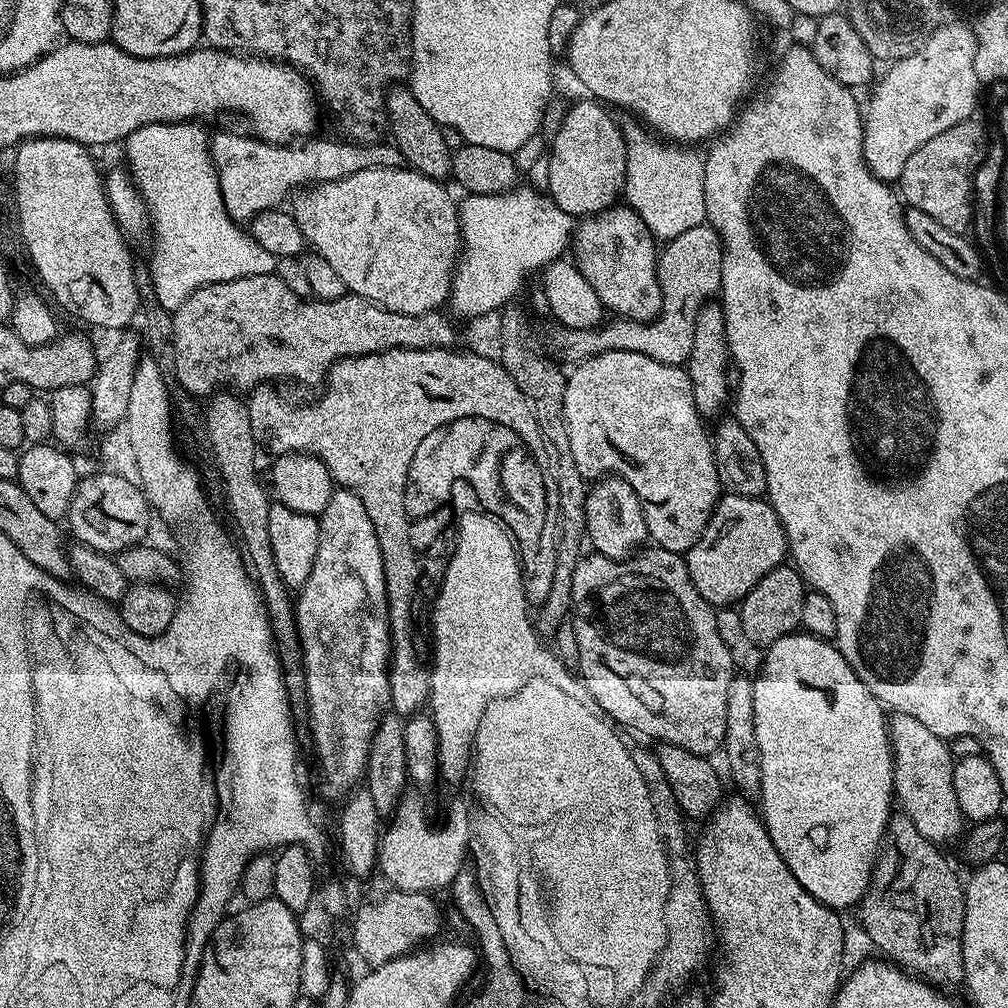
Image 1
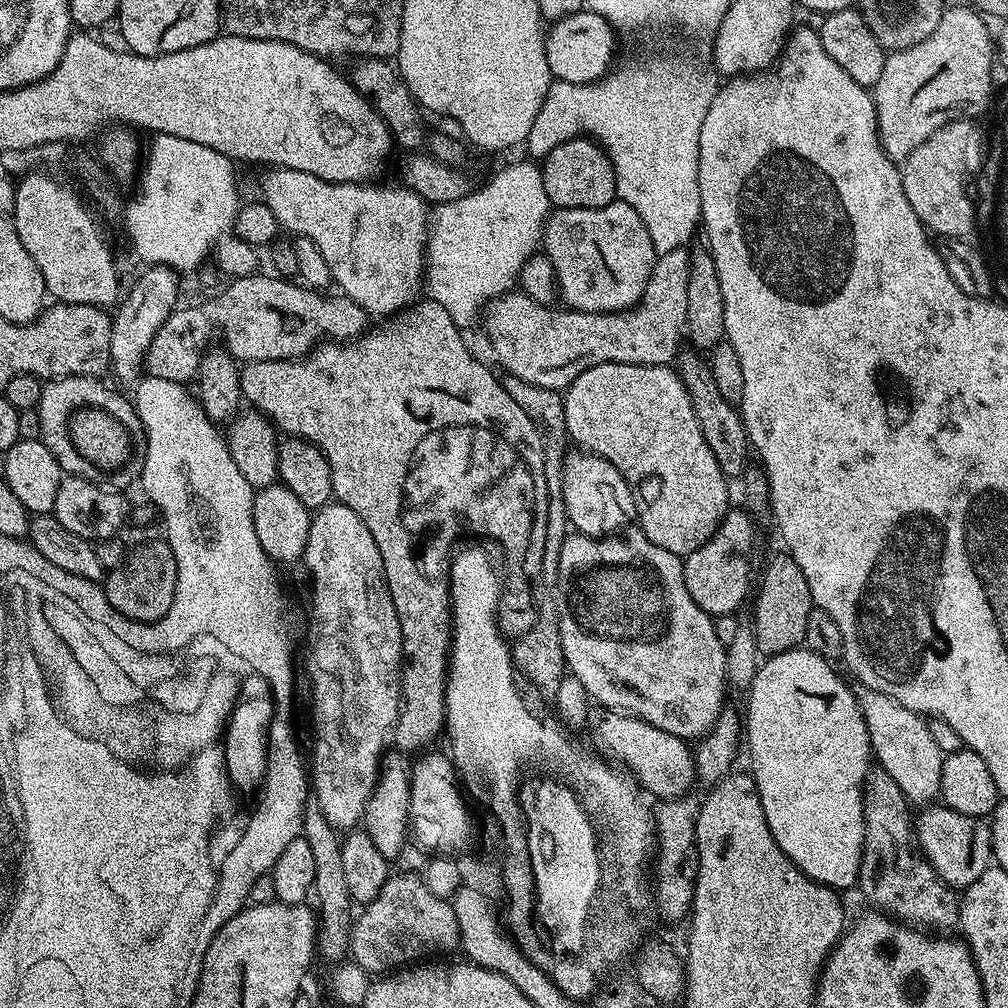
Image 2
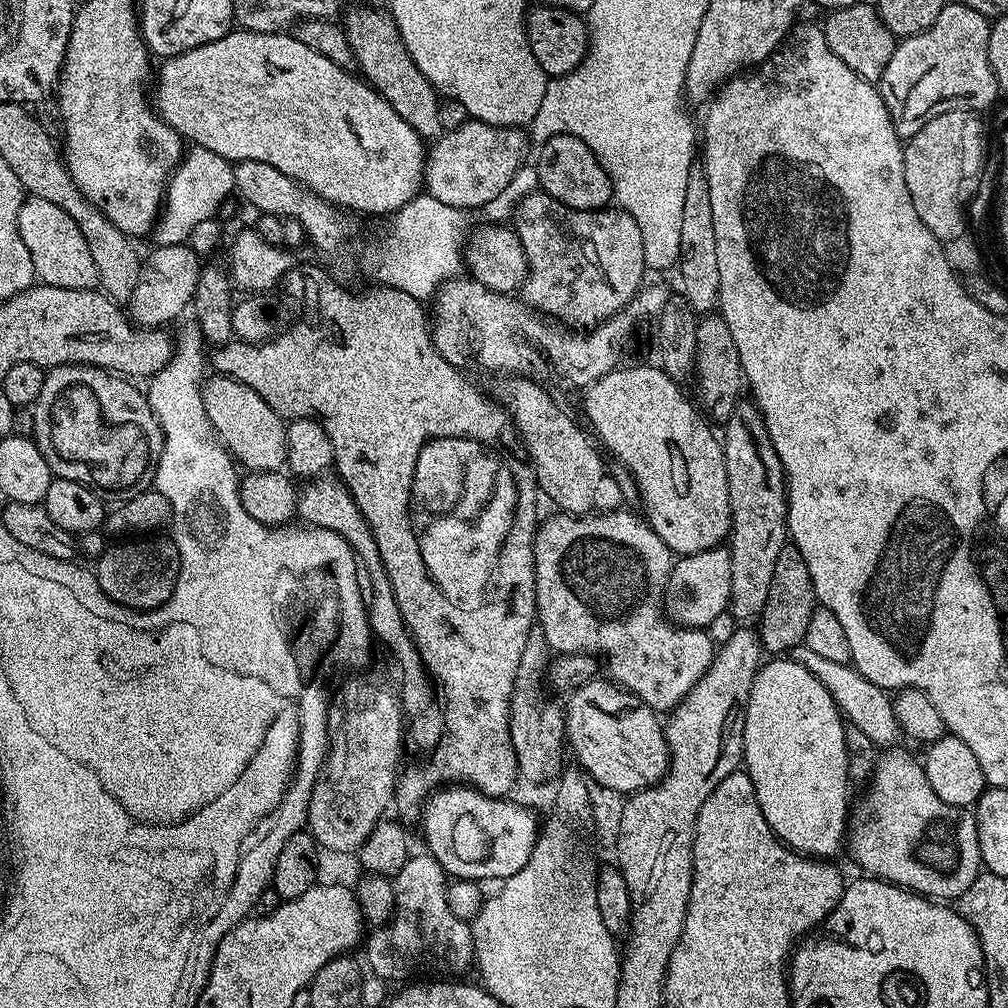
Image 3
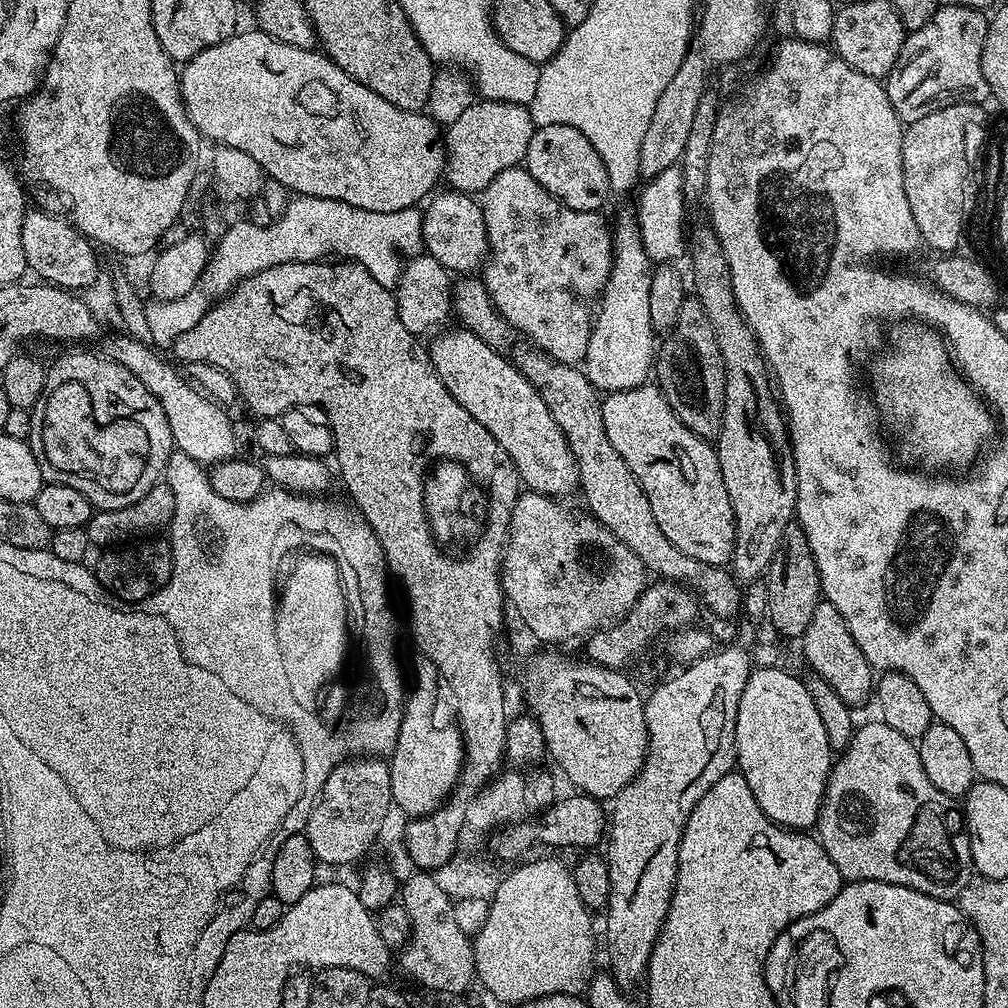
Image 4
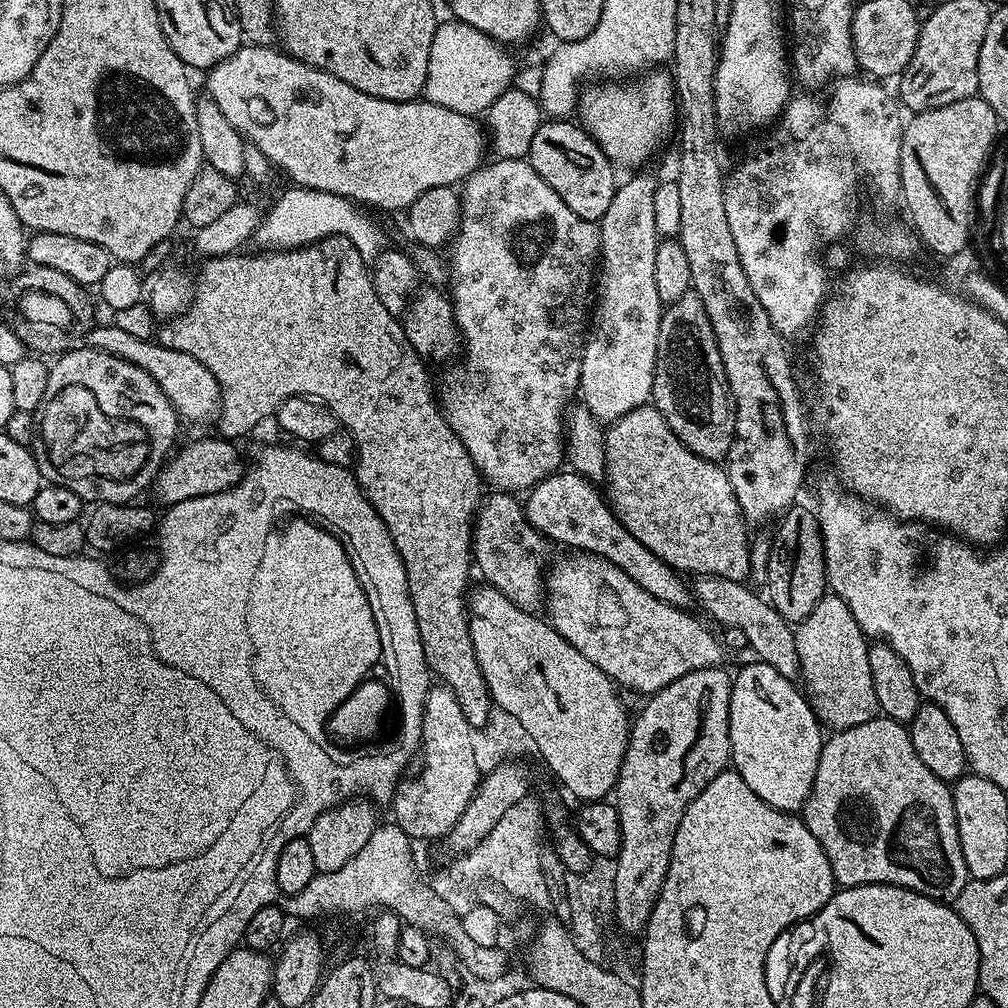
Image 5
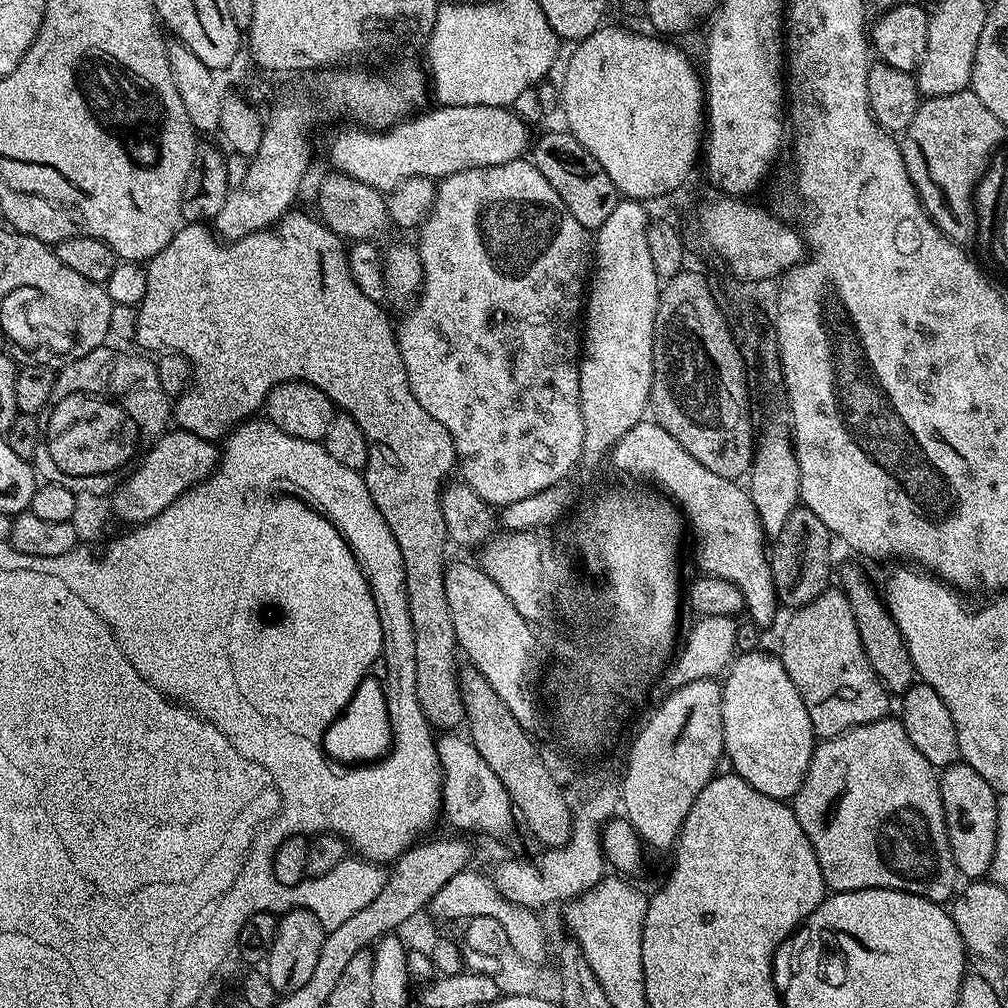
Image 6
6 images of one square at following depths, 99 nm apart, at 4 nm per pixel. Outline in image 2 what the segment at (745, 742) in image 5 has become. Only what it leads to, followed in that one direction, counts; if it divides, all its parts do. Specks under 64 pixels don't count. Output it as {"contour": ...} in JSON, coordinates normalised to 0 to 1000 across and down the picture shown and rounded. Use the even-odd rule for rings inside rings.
{"contour":[[[800,641],[785,643],[771,651],[761,652],[751,662],[750,672],[746,682],[741,684],[742,690],[742,710],[740,706],[740,746],[746,749],[746,762],[744,769],[750,774],[750,783],[756,796],[756,804],[760,808],[760,819],[772,835],[774,842],[808,875],[817,877],[821,881],[838,883],[850,876],[853,871],[853,852],[857,842],[857,773],[861,767],[867,751],[865,741],[863,740],[863,728],[860,726],[859,716],[856,714],[855,704],[852,702],[852,696],[849,694],[848,686],[828,667],[826,660],[813,651],[811,647],[804,646]]]}

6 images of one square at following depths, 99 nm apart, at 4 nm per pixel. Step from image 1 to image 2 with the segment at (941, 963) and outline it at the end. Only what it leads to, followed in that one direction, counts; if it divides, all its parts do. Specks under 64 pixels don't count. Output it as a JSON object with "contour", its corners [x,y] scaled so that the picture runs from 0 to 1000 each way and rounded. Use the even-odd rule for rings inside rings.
{"contour":[[[872,760],[862,761],[857,773],[857,842],[853,852],[851,882],[868,904],[884,909],[910,923],[940,923],[949,920],[952,894],[917,852],[907,832],[907,806],[891,784],[891,776]]]}

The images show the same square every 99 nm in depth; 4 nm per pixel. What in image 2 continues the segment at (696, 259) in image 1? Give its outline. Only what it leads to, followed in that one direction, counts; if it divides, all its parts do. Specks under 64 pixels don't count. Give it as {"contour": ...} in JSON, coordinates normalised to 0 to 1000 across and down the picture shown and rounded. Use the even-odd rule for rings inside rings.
{"contour":[[[682,245],[665,248],[651,255],[647,271],[641,280],[639,294],[628,306],[617,310],[572,310],[556,304],[536,302],[519,288],[507,288],[484,300],[478,318],[484,324],[484,337],[492,357],[503,372],[518,375],[530,383],[556,389],[562,387],[585,363],[613,359],[614,361],[666,362],[676,348],[675,336],[681,333],[681,292],[683,291],[683,269],[687,266]]]}

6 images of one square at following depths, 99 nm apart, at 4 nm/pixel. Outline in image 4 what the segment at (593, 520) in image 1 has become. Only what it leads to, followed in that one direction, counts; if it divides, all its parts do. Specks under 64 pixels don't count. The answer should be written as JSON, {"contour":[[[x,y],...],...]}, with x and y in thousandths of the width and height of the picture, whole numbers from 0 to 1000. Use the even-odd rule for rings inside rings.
{"contour":[[[459,323],[453,326],[453,329],[444,329],[427,341],[429,362],[438,375],[442,387],[446,387],[454,403],[458,403],[458,407],[462,407],[471,417],[478,419],[478,423],[482,423],[482,427],[490,431],[498,446],[506,450],[521,485],[537,488],[539,492],[549,494],[560,494],[556,492],[563,492],[569,486],[571,488],[575,479],[574,463],[558,427],[539,398],[538,391],[513,367],[504,353],[491,349],[466,326]]]}

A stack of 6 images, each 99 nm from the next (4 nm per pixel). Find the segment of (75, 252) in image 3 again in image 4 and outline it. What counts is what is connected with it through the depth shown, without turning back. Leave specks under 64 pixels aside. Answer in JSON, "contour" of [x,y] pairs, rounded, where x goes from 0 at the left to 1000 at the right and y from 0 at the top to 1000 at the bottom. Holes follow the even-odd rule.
{"contour":[[[47,208],[35,209],[25,209],[22,220],[22,248],[26,252],[29,267],[33,271],[36,269],[41,279],[58,286],[79,288],[75,286],[89,285],[99,270],[99,262],[95,259],[96,247],[91,239],[63,214]]]}

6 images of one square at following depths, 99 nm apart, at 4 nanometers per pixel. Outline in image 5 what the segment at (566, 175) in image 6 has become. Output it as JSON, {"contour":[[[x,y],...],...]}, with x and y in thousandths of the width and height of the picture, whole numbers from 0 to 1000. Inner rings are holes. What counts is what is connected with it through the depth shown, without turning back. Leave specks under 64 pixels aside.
{"contour":[[[544,117],[534,125],[530,141],[526,141],[523,161],[530,169],[573,212],[573,216],[595,219],[605,208],[613,186],[612,168],[600,151],[591,144],[586,133],[580,131],[574,122],[563,117]]]}

